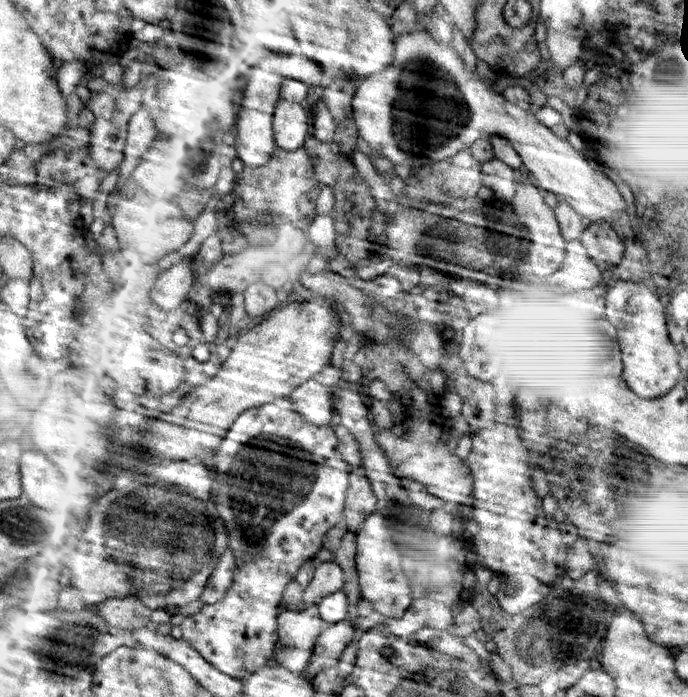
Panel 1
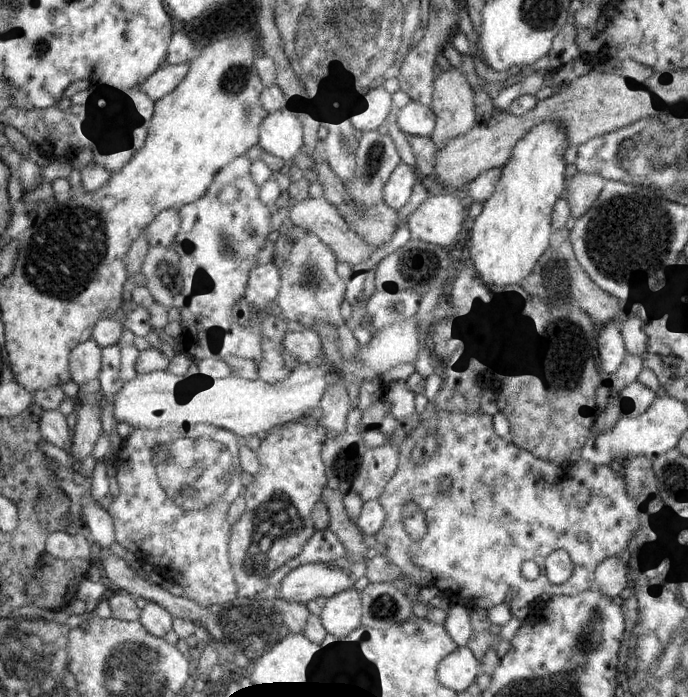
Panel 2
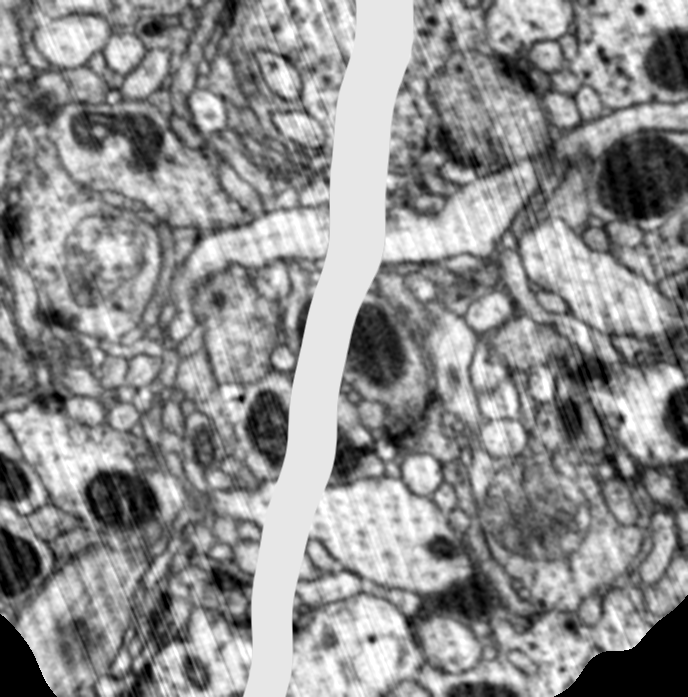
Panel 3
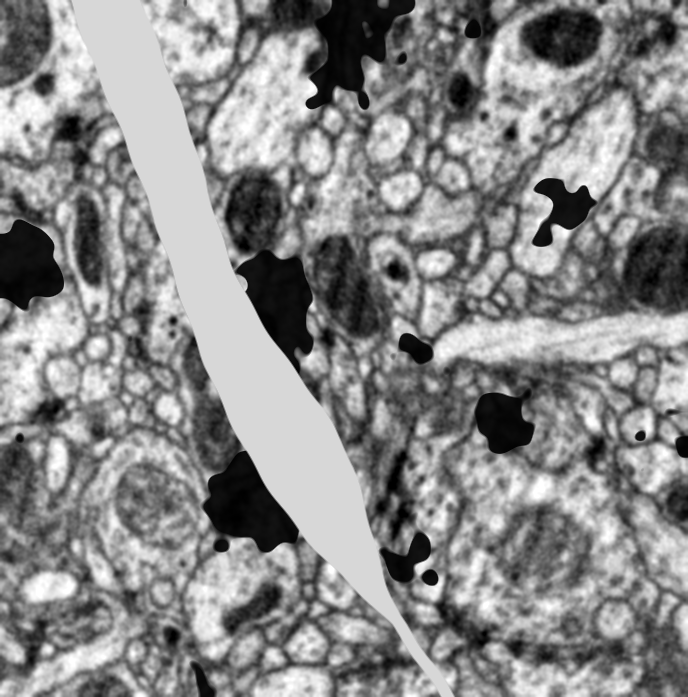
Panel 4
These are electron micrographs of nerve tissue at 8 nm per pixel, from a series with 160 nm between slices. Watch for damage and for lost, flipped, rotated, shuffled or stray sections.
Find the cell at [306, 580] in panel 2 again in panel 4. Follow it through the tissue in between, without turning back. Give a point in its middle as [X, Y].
[343, 630]

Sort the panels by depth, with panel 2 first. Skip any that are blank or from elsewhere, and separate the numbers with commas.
2, 3, 4, 1

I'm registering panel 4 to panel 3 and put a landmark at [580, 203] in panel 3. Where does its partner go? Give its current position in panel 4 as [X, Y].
[595, 290]

